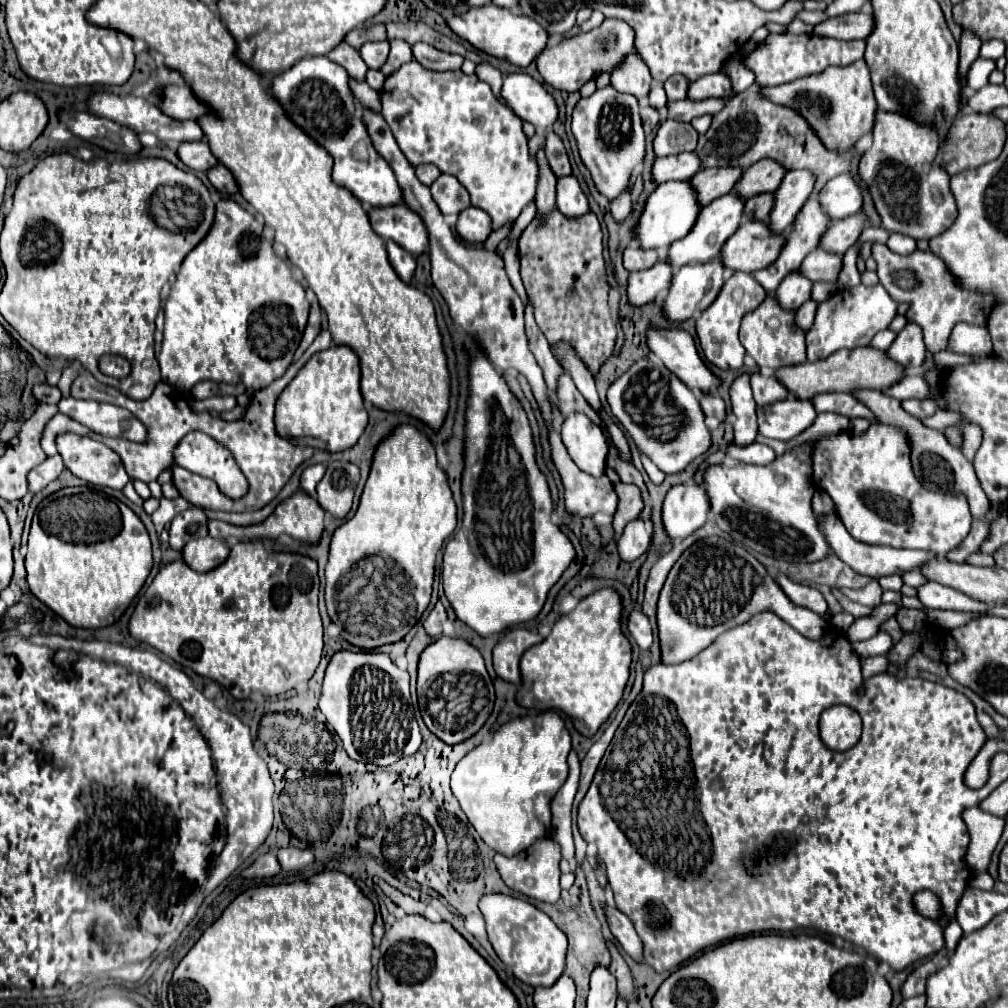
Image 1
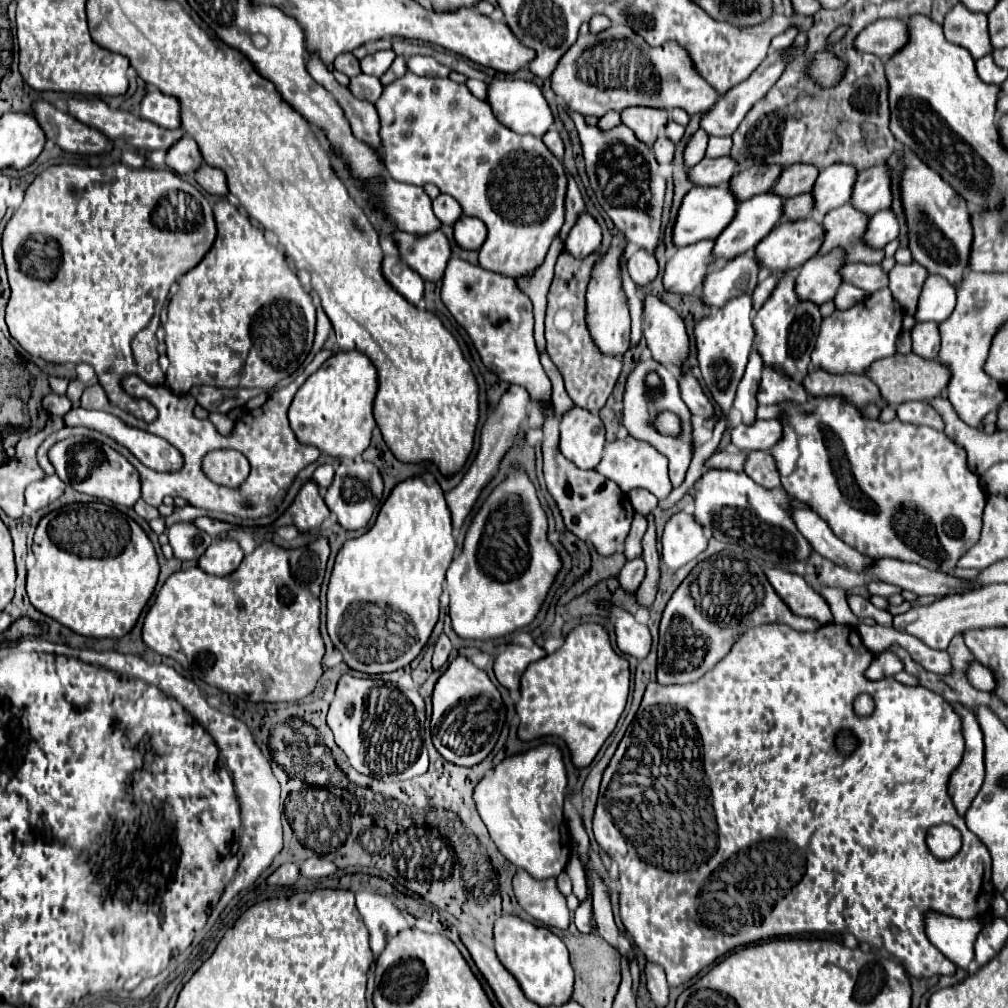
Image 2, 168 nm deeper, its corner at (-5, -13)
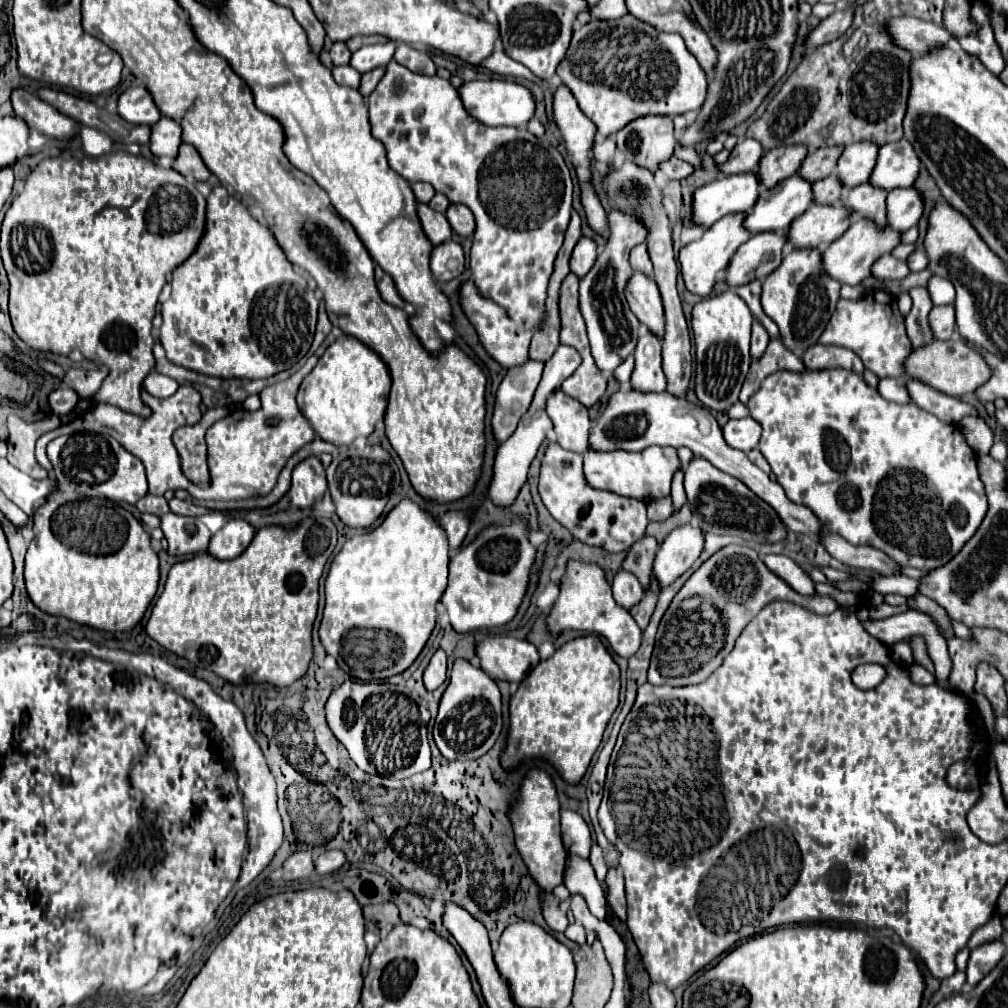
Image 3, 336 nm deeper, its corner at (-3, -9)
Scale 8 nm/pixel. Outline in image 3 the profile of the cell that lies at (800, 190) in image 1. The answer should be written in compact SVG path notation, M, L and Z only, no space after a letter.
M867 141L855 143L845 147L837 161L837 177L845 189L851 189L855 185L867 183L867 177L871 175L871 169L875 165L875 153L879 147L869 145Z

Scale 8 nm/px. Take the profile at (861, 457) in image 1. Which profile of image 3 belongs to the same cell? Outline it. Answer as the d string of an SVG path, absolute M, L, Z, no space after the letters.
M825 369L823 373L807 373L807 371L805 373L787 373L787 371L773 373L771 377L767 377L767 381L763 381L761 389L755 393L755 397L751 397L747 407L751 417L759 421L763 427L759 449L769 461L777 477L777 483L785 489L787 497L795 503L807 505L819 517L819 521L823 521L823 527L827 531L841 535L851 545L871 545L875 549L885 551L891 559L895 559L903 567L933 571L949 563L961 551L961 547L975 535L977 527L981 525L987 513L987 497L977 473L977 459L971 447L967 445L967 441L963 441L963 435L959 433L959 429L955 425L939 423L937 417L921 411L917 405L911 405L911 403L897 405L897 403L885 401L875 389L867 387L863 377L855 377L855 373L843 373L843 369Z

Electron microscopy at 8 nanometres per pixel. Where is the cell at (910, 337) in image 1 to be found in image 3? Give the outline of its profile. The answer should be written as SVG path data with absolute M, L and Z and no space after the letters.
M953 305L933 307L929 313L929 327L935 341L949 341L955 331L955 309Z

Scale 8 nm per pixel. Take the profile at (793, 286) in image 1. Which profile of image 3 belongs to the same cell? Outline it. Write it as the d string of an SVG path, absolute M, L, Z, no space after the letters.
M855 219L849 225L849 229L821 253L821 269L839 283L859 285L865 277L869 277L871 263L879 259L883 253L889 253L897 245L899 245L899 233L895 233L893 229L885 227L883 231L879 231L873 221Z

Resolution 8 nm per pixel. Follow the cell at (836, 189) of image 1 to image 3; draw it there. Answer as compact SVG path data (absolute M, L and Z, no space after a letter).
M907 139L887 143L879 149L877 163L871 171L869 183L883 191L893 191L897 187L911 187L919 173L919 159L911 149Z

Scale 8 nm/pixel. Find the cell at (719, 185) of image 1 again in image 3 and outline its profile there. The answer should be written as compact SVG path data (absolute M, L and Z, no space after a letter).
M803 145L779 147L773 151L767 151L759 161L759 169L757 169L759 183L771 189L779 181L795 175L805 155L807 155L807 149L803 149Z

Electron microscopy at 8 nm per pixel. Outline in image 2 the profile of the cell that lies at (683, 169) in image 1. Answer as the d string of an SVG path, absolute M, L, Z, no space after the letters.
M721 157L721 159L703 159L699 165L689 169L689 177L695 185L721 185L729 183L731 177L737 173L737 161L733 157Z

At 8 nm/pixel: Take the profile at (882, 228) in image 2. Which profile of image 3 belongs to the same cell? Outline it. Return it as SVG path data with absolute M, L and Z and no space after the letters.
M913 187L909 189L895 189L887 195L887 225L903 233L917 225L919 217L923 213L923 201L919 191Z

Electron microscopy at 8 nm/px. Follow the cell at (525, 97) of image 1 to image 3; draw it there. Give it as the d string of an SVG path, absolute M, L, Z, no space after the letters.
M489 79L489 81L469 81L459 89L463 97L465 109L477 117L485 125L511 125L511 127L527 127L527 123L535 117L535 97L533 93L513 81Z

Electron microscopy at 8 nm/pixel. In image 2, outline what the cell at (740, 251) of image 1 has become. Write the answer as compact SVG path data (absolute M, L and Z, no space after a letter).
M813 219L781 221L755 249L763 267L775 271L801 269L805 261L815 257L823 245L825 231Z

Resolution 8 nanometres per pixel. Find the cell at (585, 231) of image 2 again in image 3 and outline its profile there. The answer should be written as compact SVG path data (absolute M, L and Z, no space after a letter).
M581 237L573 249L573 255L571 255L571 271L577 275L577 277L583 277L591 265L595 263L595 257L597 257L597 245L591 237Z

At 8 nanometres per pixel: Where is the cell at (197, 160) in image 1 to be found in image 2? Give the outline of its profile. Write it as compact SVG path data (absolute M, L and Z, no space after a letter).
M189 135L181 137L181 141L177 141L177 145L173 145L173 149L169 149L167 157L165 157L167 167L177 171L179 175L193 173L201 165L201 161L203 159L197 149L197 143Z

